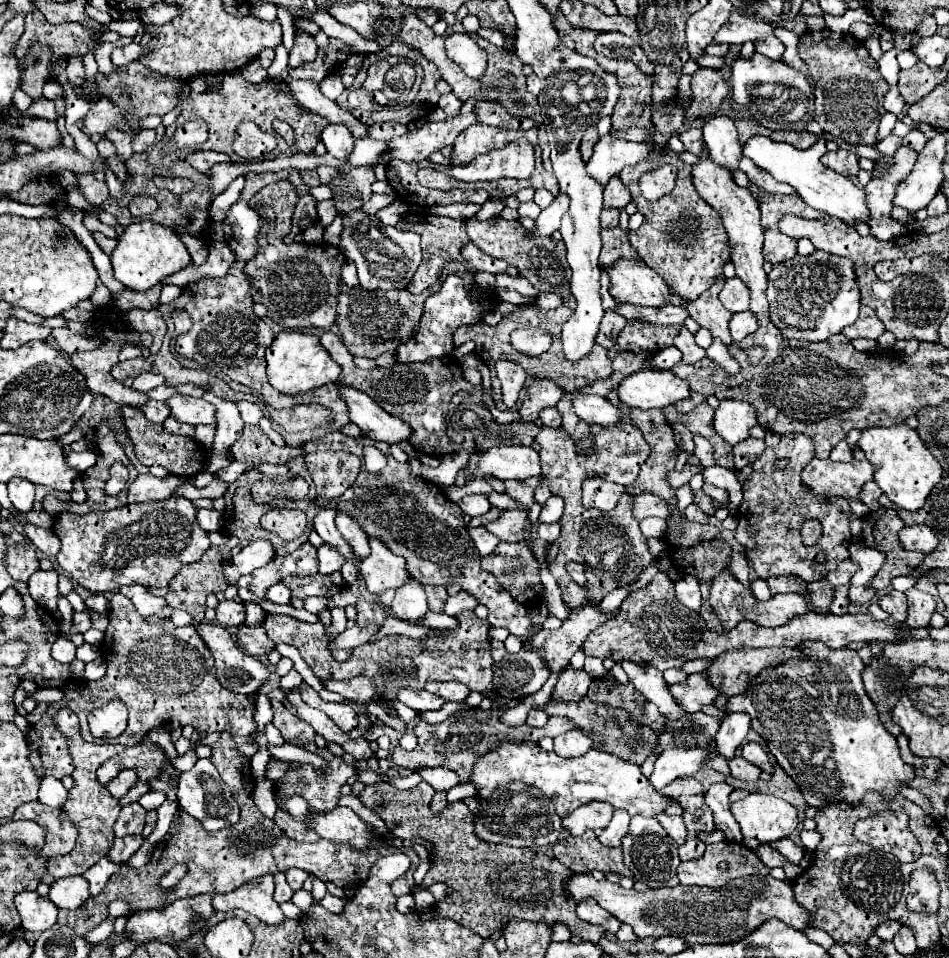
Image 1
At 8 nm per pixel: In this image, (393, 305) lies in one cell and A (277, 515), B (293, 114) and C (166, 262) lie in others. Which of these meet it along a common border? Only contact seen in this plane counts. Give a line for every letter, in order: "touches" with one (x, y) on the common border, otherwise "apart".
A: apart
B: apart
C: apart

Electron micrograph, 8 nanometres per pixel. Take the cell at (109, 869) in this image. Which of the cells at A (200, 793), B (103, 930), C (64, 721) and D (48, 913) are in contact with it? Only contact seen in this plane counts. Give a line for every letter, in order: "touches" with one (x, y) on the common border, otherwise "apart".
A: apart
B: apart
C: touches (94, 864)
D: apart

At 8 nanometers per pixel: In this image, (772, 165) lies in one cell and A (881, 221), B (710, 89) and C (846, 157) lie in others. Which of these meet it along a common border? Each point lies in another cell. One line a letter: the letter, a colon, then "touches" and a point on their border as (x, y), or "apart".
A: touches (866, 204)
B: apart
C: touches (831, 168)

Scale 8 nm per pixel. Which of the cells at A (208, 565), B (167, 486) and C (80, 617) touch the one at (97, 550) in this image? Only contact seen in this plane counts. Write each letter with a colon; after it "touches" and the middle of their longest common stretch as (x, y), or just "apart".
A: touches (188, 564)
B: touches (149, 501)
C: apart

